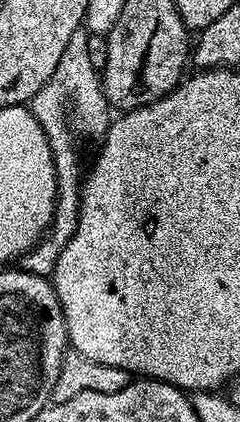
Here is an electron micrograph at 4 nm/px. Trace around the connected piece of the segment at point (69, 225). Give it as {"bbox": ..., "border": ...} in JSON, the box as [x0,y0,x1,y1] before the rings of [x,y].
{"bbox":[22,29,109,276],"border":[[[80,29],[69,37],[69,45],[65,45],[65,53],[61,53],[61,61],[57,61],[57,69],[47,84],[31,98],[30,109],[37,117],[41,129],[45,129],[46,139],[51,143],[51,155],[55,159],[55,217],[49,228],[55,239],[44,237],[22,256],[22,270],[31,271],[34,275],[50,276],[57,265],[57,257],[69,245],[71,234],[77,229],[79,220],[79,197],[81,194],[81,167],[79,171],[79,147],[75,144],[75,129],[81,135],[107,134],[109,104],[103,96],[103,84],[100,74],[89,61],[88,32]]]}

